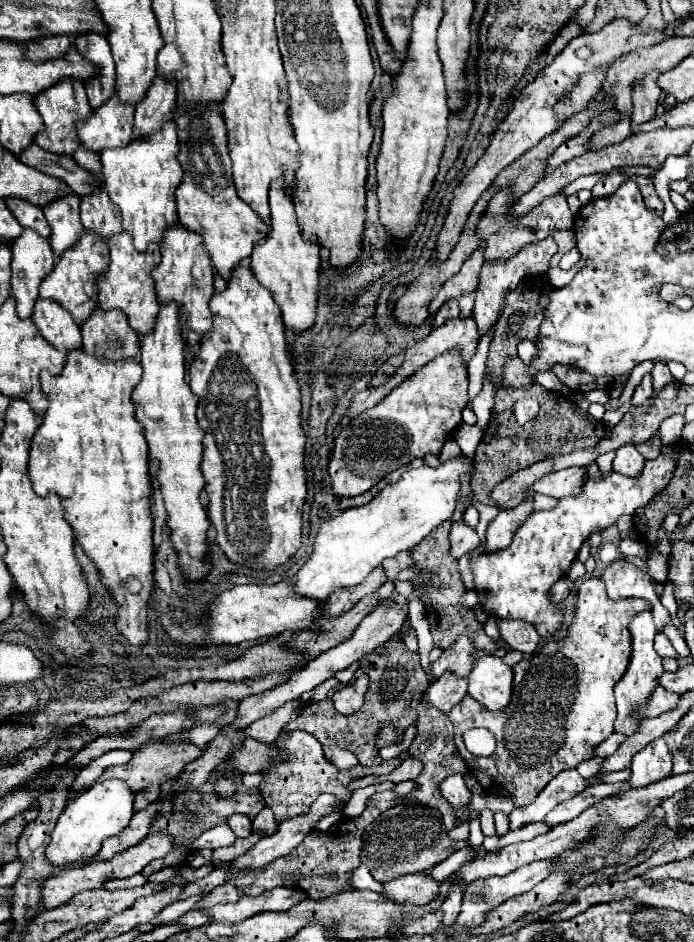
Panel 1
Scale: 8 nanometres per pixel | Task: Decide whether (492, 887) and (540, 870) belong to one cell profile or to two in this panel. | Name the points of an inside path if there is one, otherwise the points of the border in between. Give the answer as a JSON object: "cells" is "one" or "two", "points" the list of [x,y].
{"cells":"one","points":[[518,879]]}

